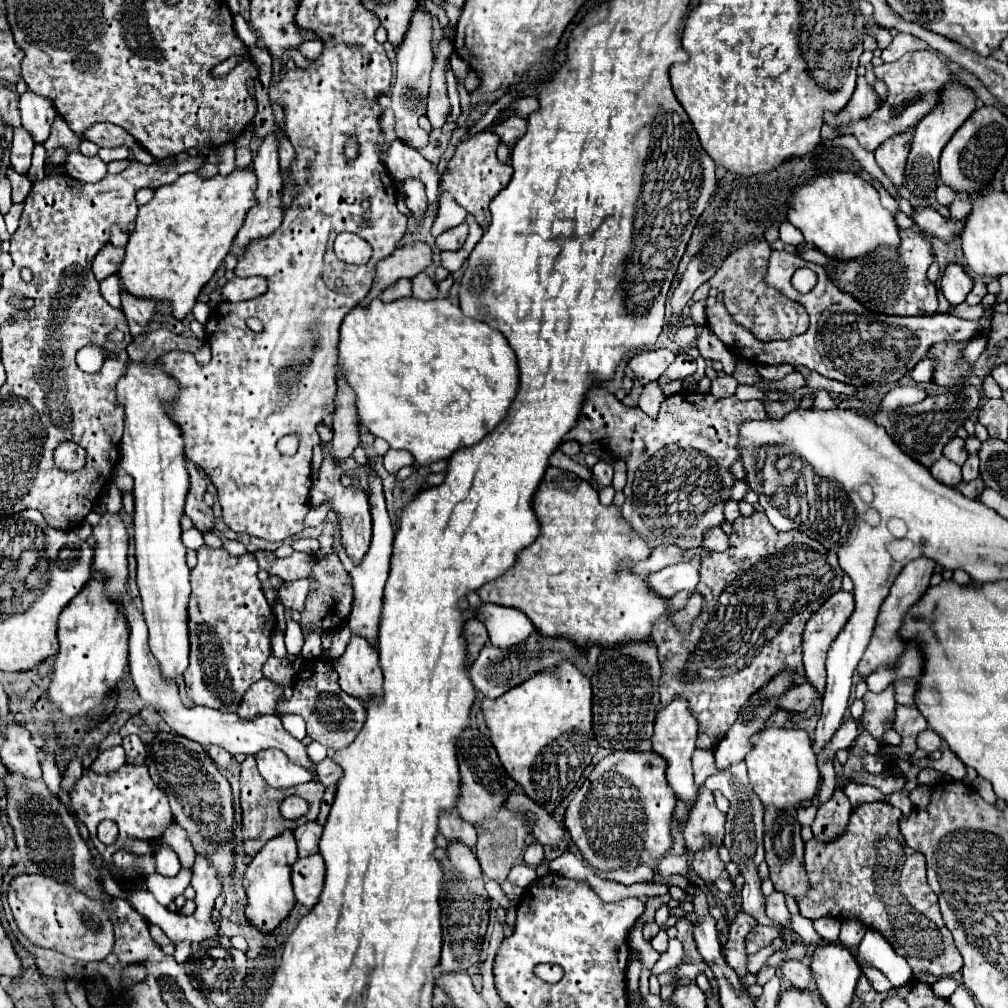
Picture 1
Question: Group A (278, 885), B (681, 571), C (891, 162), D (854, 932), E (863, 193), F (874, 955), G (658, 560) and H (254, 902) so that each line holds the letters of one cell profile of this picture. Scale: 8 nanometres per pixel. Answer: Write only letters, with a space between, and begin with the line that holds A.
A H
B
C
D
E
F
G

